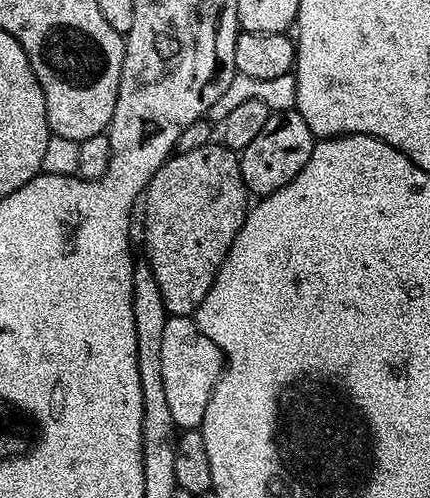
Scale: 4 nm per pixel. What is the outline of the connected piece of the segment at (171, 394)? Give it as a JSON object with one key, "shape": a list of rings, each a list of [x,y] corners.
{"shape":[[[168,316],[161,337],[160,366],[165,398],[176,428],[181,431],[198,430],[203,424],[212,389],[226,367],[223,350],[201,333],[194,318]]]}

